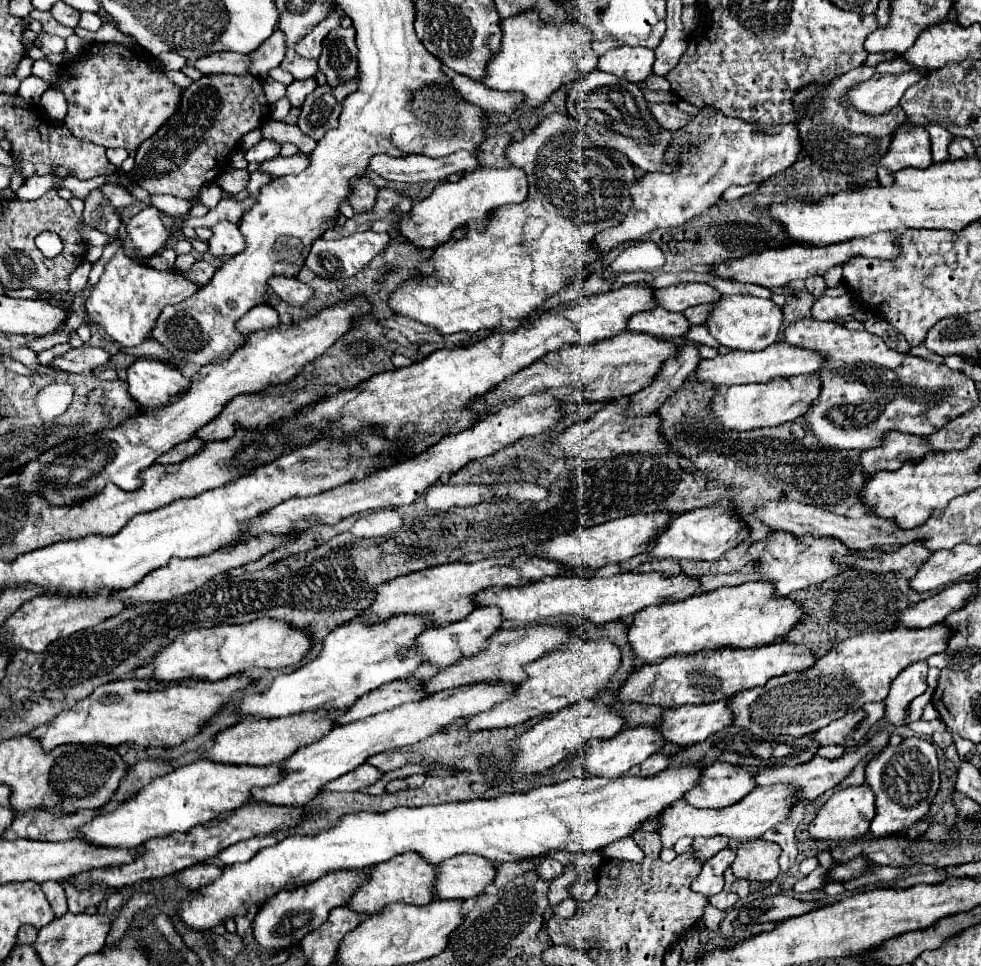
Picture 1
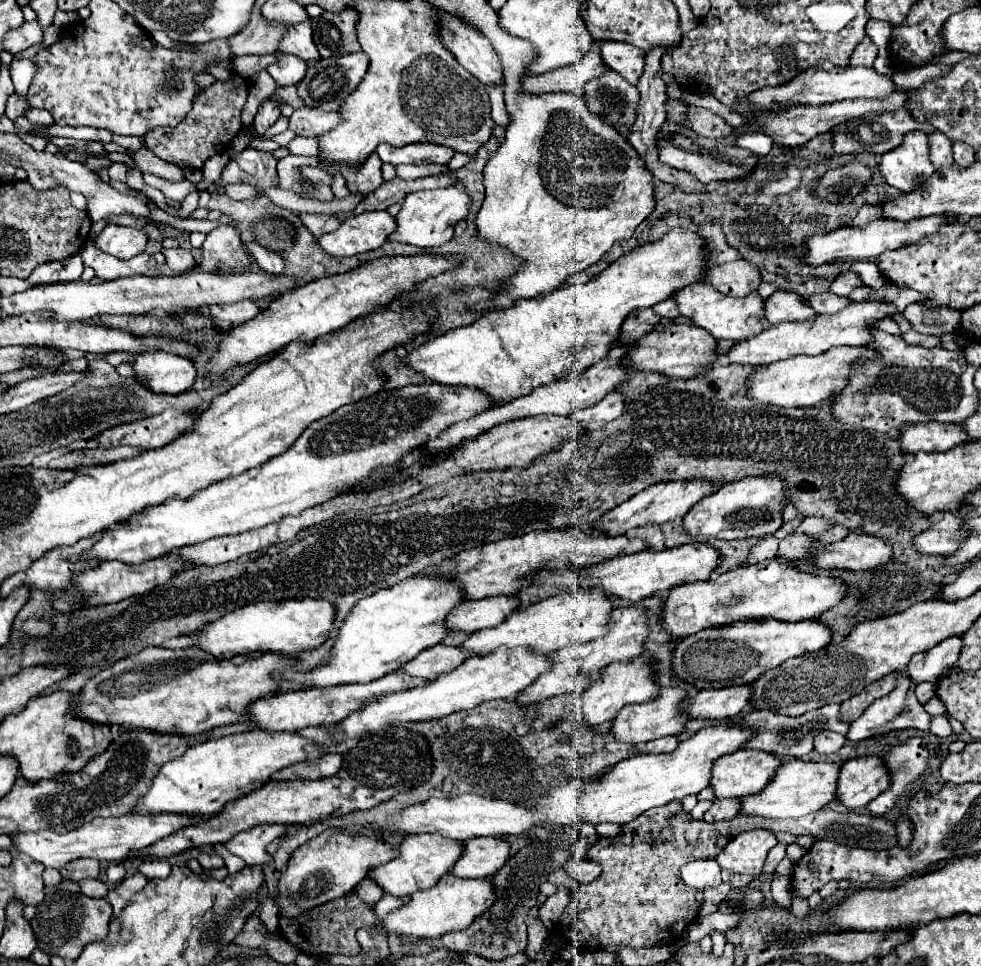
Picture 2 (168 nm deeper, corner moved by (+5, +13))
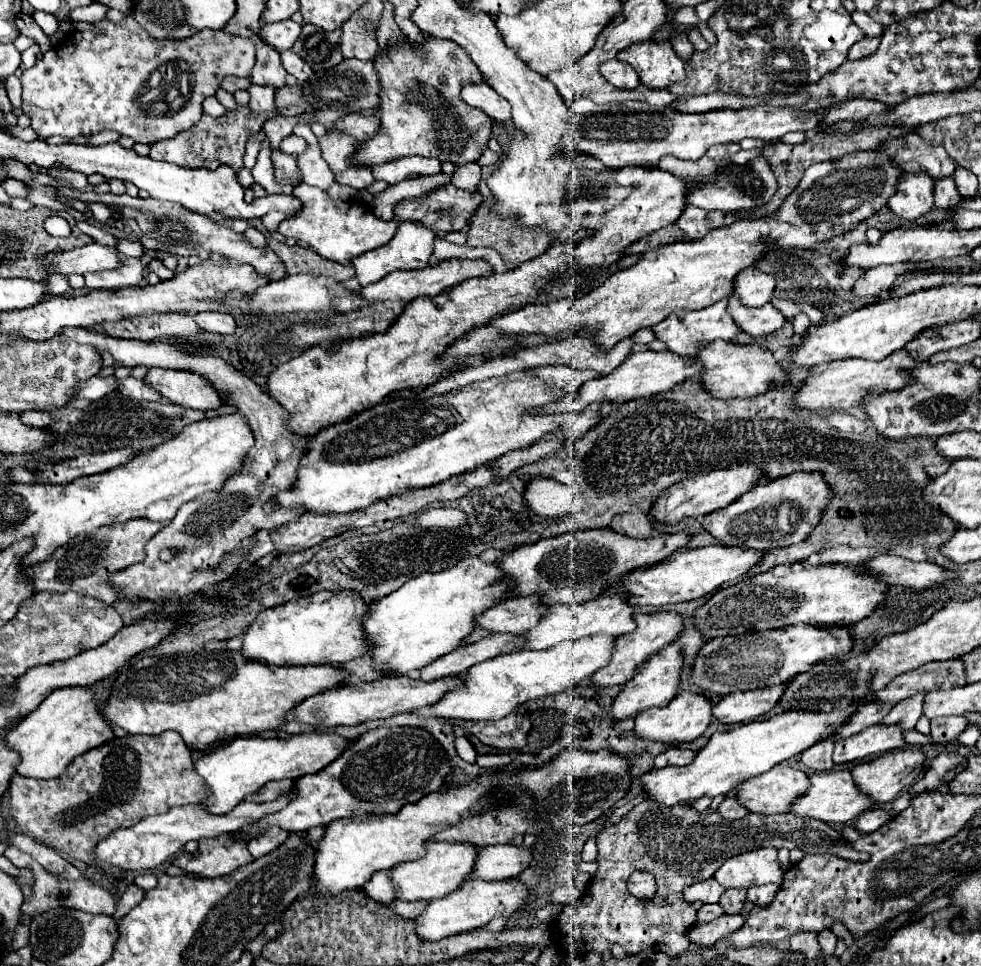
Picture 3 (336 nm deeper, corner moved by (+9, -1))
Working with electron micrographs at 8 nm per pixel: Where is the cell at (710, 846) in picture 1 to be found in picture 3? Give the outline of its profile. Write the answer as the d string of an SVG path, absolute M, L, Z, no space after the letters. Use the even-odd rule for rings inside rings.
M727 796L727 798L723 798L723 802L719 804L717 812L719 812L725 820L735 820L735 818L743 818L743 816L747 814L747 808L735 804L735 798Z

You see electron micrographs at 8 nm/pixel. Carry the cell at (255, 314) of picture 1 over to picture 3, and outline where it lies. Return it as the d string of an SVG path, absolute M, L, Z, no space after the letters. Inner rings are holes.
M199 312L195 314L195 322L207 332L217 332L223 336L233 334L237 330L235 318L227 312Z

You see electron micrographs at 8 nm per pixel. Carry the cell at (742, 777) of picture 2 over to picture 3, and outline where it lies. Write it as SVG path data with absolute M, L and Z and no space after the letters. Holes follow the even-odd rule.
M777 764L765 774L737 784L737 802L755 814L783 814L785 808L809 786L805 772Z

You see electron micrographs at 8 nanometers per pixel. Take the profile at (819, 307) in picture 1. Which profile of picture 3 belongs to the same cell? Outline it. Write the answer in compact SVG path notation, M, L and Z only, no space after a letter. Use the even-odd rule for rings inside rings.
M895 264L895 266L877 266L867 270L851 288L851 294L855 298L867 298L867 296L881 296L889 290L889 286L895 282L899 274L905 272L905 268L931 268L931 264Z

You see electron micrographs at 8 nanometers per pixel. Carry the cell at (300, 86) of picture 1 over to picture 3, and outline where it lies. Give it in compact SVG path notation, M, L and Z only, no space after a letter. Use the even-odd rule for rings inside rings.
M259 44L257 48L257 62L253 66L253 70L247 76L253 84L261 84L261 86L271 86L275 90L285 88L287 82L287 72L281 64L281 58L277 52L273 52L273 48L265 48L265 44Z

